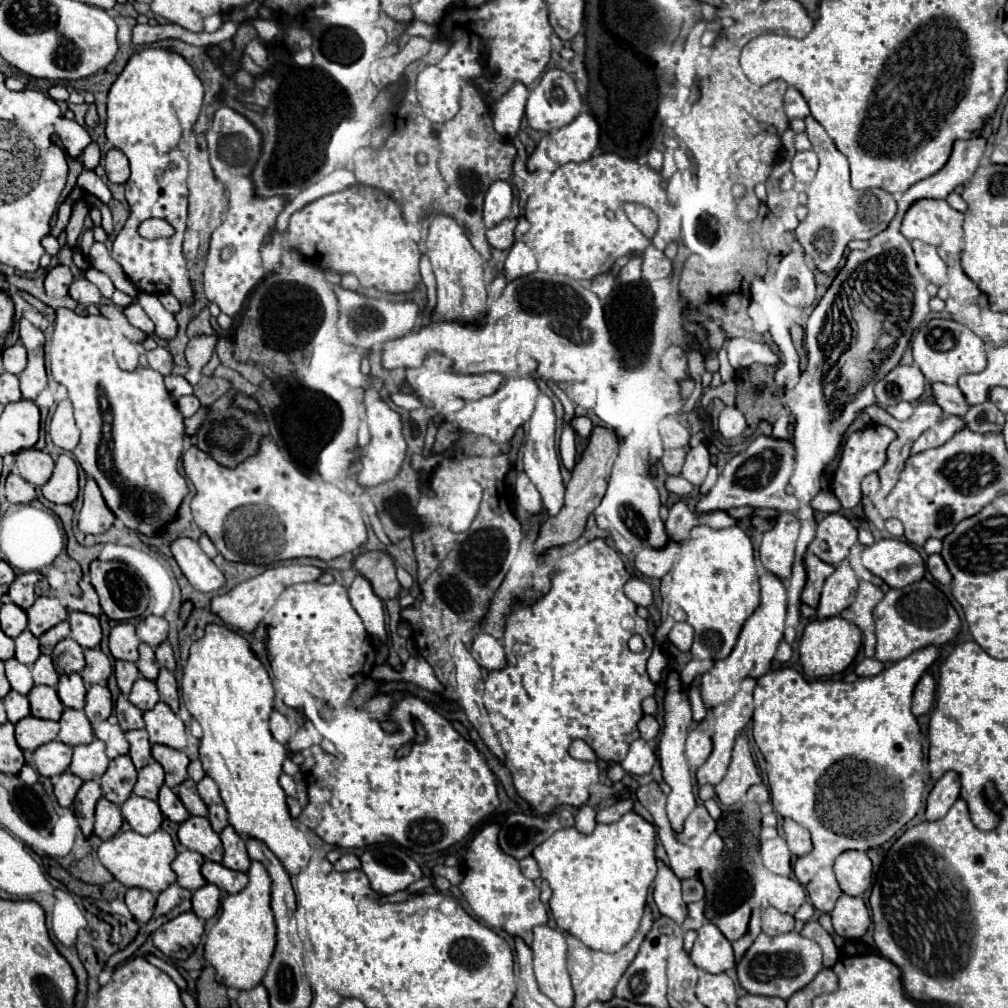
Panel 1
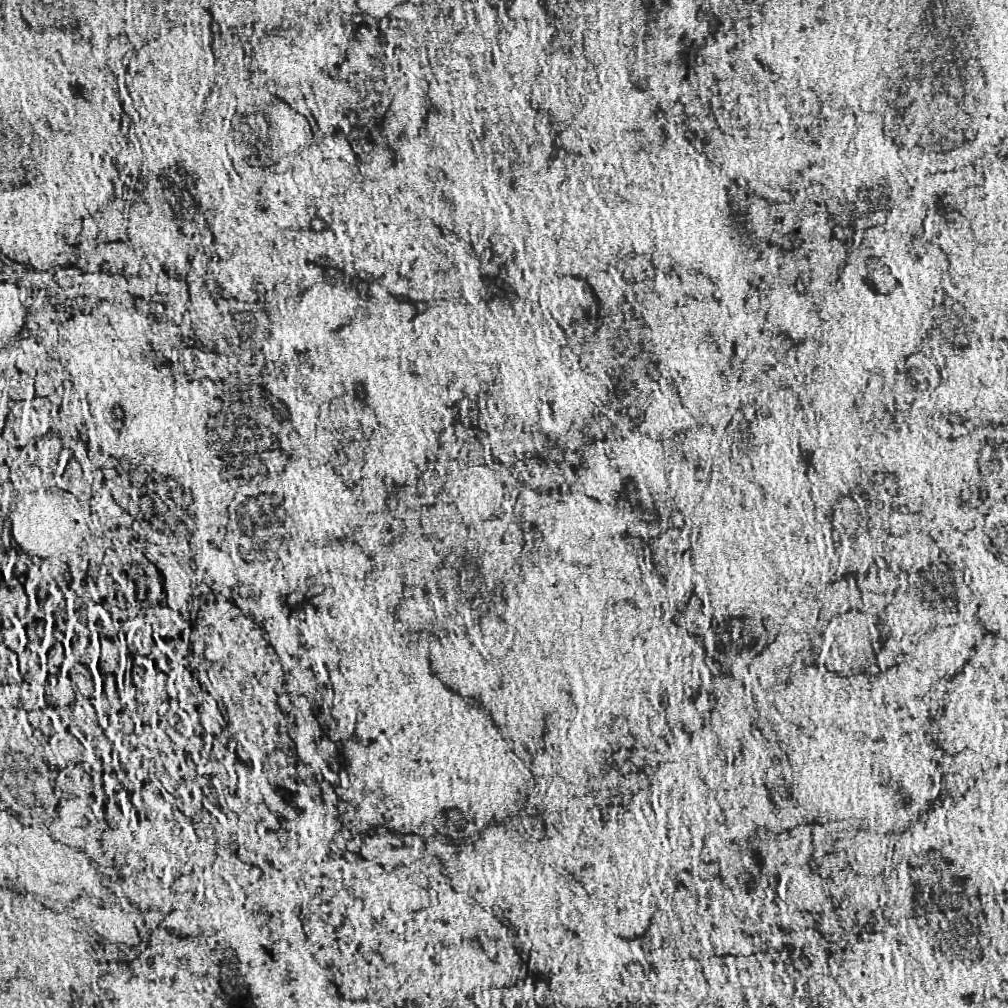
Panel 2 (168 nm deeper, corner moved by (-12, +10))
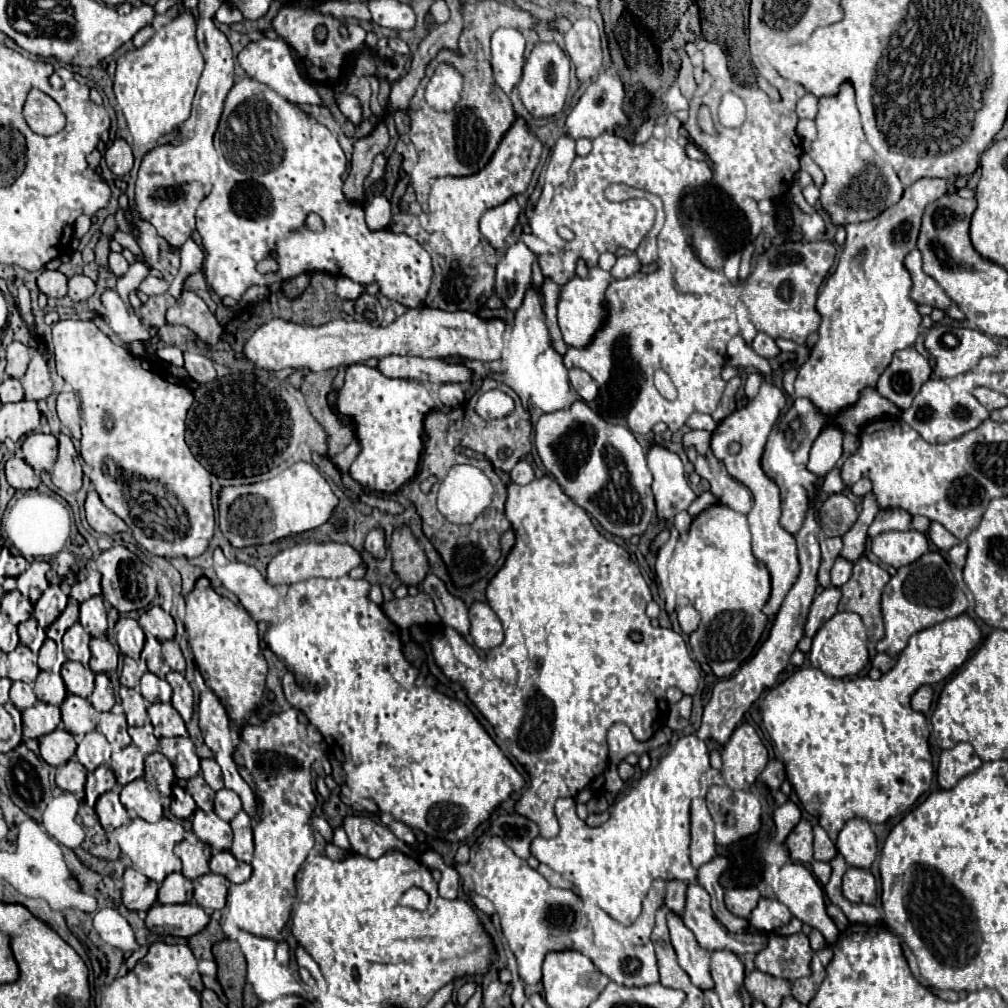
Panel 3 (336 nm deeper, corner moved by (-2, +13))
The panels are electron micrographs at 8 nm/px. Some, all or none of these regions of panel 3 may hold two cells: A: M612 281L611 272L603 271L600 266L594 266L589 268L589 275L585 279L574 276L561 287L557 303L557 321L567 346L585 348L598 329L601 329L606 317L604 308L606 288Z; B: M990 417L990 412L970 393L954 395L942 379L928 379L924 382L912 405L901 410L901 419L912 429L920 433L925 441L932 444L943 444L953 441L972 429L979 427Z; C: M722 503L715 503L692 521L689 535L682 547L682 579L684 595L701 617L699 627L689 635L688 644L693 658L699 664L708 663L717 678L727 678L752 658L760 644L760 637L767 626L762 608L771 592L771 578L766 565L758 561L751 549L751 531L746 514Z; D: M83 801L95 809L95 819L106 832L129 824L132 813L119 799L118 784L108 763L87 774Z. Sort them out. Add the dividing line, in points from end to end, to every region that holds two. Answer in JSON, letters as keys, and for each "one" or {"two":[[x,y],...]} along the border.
{"A":"one","B":"one","C":"one","D":{"two":[[117,789],[106,791],[94,803],[94,807]]}}

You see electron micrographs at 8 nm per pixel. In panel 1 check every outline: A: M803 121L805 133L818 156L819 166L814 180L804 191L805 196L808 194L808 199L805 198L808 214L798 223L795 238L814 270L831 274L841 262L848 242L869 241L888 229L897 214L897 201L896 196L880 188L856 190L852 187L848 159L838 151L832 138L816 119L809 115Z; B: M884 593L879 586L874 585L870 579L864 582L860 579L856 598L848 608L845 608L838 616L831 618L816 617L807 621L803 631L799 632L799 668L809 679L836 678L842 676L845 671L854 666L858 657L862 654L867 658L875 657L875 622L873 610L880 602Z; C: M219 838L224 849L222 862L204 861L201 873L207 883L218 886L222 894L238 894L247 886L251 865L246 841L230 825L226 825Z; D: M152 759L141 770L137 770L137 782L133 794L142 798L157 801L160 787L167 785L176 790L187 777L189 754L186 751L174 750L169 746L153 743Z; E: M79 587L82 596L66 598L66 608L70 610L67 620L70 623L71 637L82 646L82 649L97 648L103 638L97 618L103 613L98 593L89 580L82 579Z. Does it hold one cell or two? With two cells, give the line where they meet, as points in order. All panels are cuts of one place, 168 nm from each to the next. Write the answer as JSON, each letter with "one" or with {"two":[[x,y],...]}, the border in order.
{"A":"one","B":{"two":[[838,615],[851,621],[861,631],[861,653]]},"C":{"two":[[220,863],[230,869],[246,873]]},"D":{"two":[[152,757],[164,772],[165,784]]},"E":{"two":[[70,611],[86,611],[96,616]]}}

